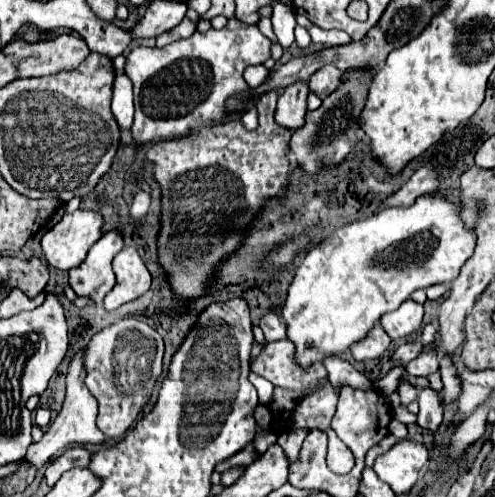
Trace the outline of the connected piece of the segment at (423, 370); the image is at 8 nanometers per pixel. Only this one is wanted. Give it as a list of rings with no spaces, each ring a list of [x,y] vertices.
[[[420,353],[414,361],[406,365],[406,373],[416,377],[428,376],[430,373],[436,373],[438,369],[440,369],[440,363],[436,353]]]

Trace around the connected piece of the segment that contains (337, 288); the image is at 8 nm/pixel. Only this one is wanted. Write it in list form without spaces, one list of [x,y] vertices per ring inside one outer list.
[[[422,195],[410,207],[386,209],[336,229],[302,259],[280,313],[280,319],[286,325],[286,337],[296,347],[294,361],[298,367],[306,371],[316,361],[344,353],[350,345],[362,341],[386,311],[396,311],[416,289],[452,283],[458,277],[460,267],[474,253],[474,245],[474,235],[462,225],[460,205],[454,205],[440,195]]]

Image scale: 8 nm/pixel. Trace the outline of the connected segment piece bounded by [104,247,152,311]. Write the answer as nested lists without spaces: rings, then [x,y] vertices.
[[[124,247],[114,257],[114,273],[116,273],[116,285],[104,297],[104,307],[108,311],[142,297],[152,287],[152,275],[146,269],[136,247]]]

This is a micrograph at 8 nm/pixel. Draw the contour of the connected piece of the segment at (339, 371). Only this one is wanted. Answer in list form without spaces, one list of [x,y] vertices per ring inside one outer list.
[[[340,359],[340,367],[336,365],[326,365],[328,371],[328,383],[332,387],[344,387],[344,385],[352,385],[358,389],[372,389],[372,383],[366,375],[358,373],[348,361]]]

